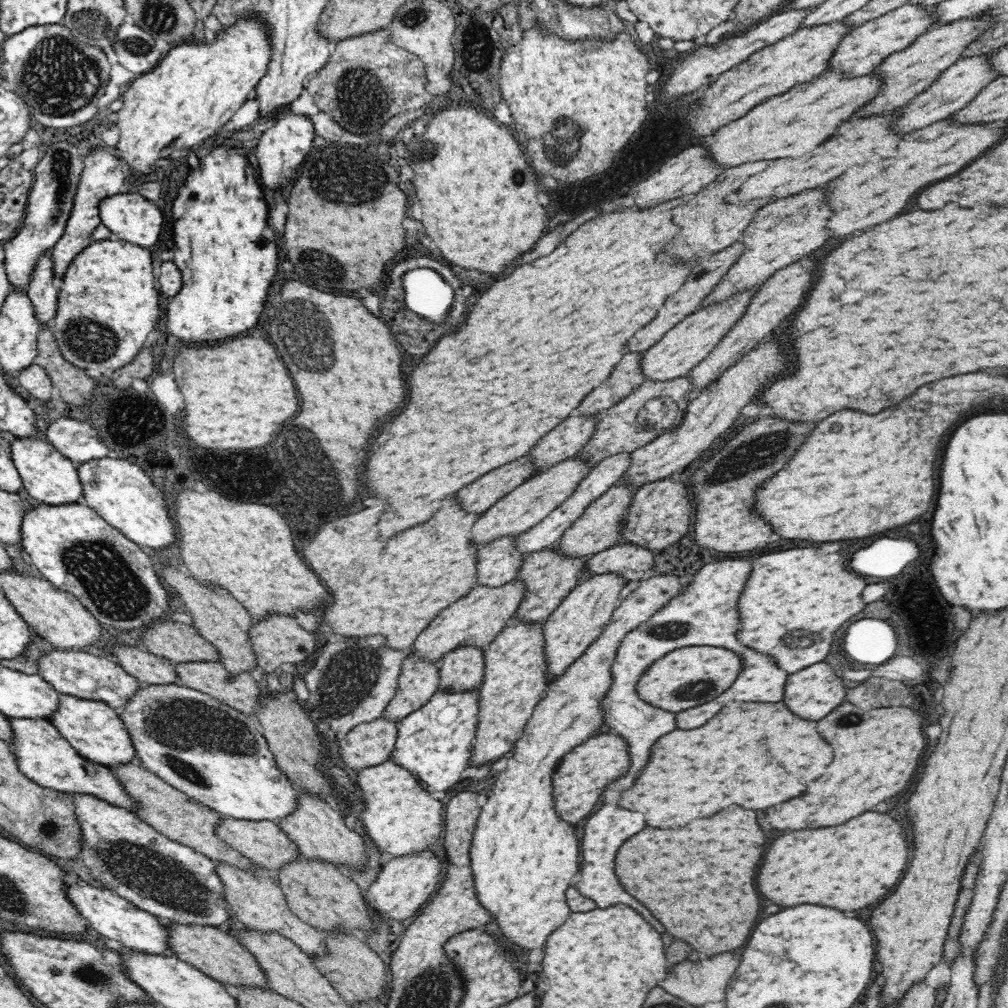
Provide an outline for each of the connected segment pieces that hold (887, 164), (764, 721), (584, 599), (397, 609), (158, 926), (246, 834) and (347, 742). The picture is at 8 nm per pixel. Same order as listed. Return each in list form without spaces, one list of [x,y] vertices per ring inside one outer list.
[[[944,118],[904,135],[890,157],[878,157],[848,168],[838,178],[828,181],[824,188],[828,206],[832,208],[832,216],[826,226],[828,234],[838,238],[898,216],[924,186],[956,174],[996,144],[1004,134],[1002,126],[1006,128],[1007,124],[959,124]]]
[[[736,702],[736,704],[728,704],[726,708],[722,708],[712,720],[708,720],[708,724],[704,724],[702,728],[694,728],[694,730],[674,730],[666,736],[662,736],[660,742],[656,742],[656,746],[650,748],[650,758],[648,758],[648,764],[644,766],[644,772],[640,772],[640,776],[634,780],[632,788],[620,792],[620,798],[618,800],[606,800],[606,802],[614,802],[626,810],[638,810],[646,816],[646,824],[648,826],[654,826],[654,828],[678,828],[678,826],[684,826],[688,824],[690,820],[696,820],[696,818],[704,818],[704,816],[714,816],[716,812],[720,812],[722,808],[730,806],[730,804],[738,804],[742,808],[750,808],[750,810],[762,810],[762,808],[768,808],[768,806],[774,806],[774,804],[780,804],[780,802],[786,802],[794,796],[798,796],[800,792],[804,792],[806,784],[810,780],[816,780],[824,774],[828,762],[832,760],[832,746],[828,746],[820,734],[816,732],[816,722],[808,722],[808,720],[800,720],[798,716],[792,716],[788,712],[788,708],[782,704],[782,702],[776,702],[776,704],[756,704],[756,702]]]
[[[596,574],[589,576],[575,586],[558,608],[543,621],[544,650],[547,668],[547,682],[552,683],[564,670],[576,662],[584,651],[602,634],[606,624],[613,615],[615,608],[624,592],[629,590],[627,580],[619,574]]]
[[[448,498],[428,522],[400,532],[388,542],[378,542],[376,514],[382,512],[384,504],[376,504],[330,522],[302,552],[308,567],[334,596],[328,600],[328,608],[319,612],[319,621],[340,636],[382,634],[390,648],[407,651],[441,610],[477,586],[475,564],[480,546],[471,540],[471,528],[481,514],[464,512],[459,502]]]
[[[80,877],[72,884],[67,884],[67,899],[76,907],[76,910],[90,922],[94,930],[108,936],[110,940],[118,940],[123,948],[132,949],[152,955],[173,954],[167,943],[168,933],[165,925],[159,918],[138,908],[125,898],[118,896],[110,889],[96,888]]]
[[[222,816],[221,821],[215,828],[215,834],[242,856],[249,858],[256,865],[266,867],[272,873],[282,865],[300,859],[300,856],[302,856],[301,852],[297,850],[297,846],[286,836],[286,833],[271,820],[254,821]]]
[[[380,717],[355,726],[338,742],[340,758],[356,773],[379,766],[394,752],[397,724]]]

